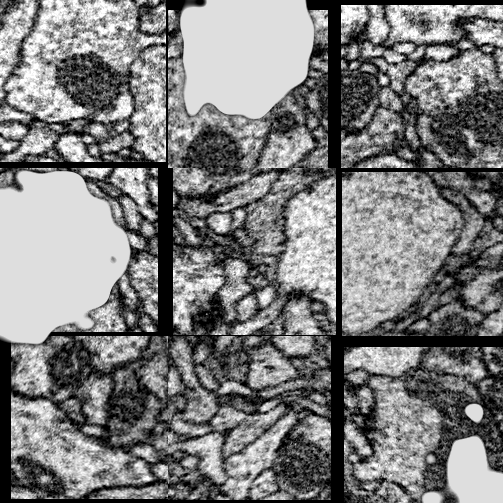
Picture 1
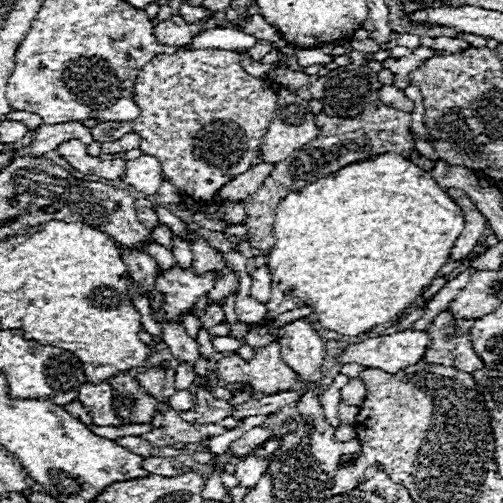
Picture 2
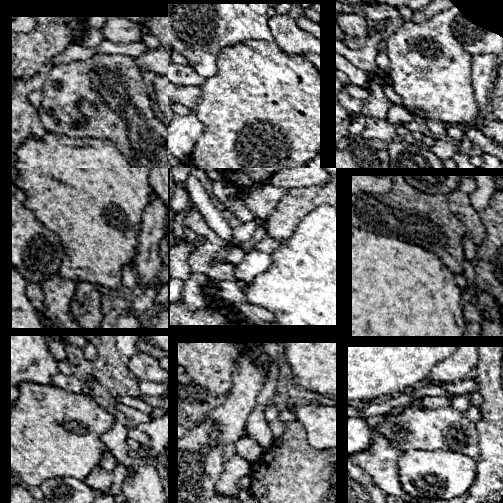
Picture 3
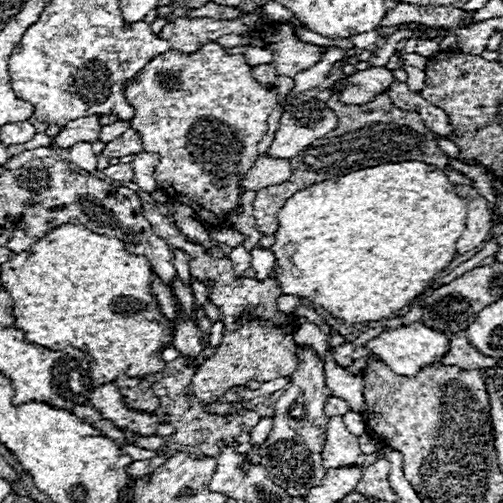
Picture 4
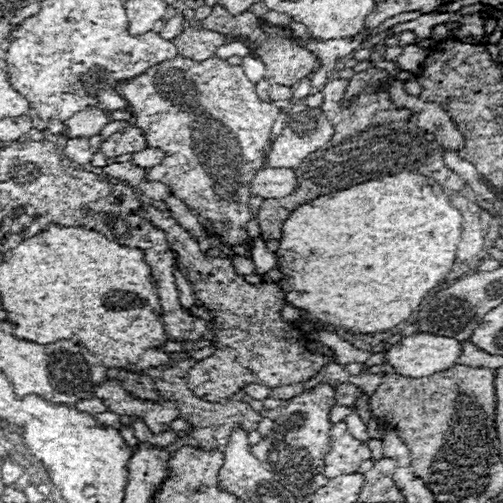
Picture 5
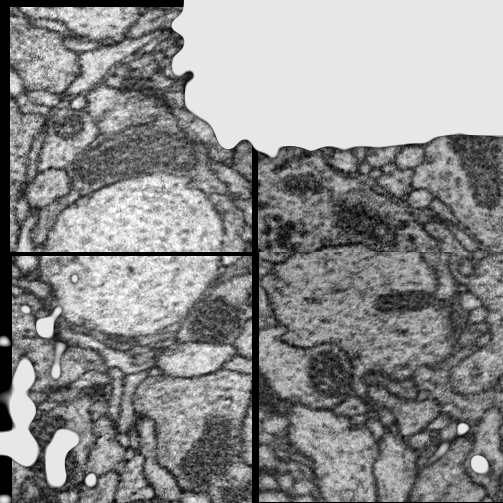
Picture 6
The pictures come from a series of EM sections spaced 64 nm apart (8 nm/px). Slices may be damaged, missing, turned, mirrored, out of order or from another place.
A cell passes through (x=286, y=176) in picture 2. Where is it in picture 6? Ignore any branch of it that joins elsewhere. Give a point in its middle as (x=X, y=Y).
(x=136, y=137)

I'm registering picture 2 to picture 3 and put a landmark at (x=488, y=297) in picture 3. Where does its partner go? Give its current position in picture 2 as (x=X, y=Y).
(x=465, y=170)

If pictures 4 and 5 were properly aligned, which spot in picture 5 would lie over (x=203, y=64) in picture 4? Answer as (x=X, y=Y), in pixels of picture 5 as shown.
(x=208, y=71)

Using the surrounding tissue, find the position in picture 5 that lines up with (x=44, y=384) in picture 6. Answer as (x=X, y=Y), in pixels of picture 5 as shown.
(x=283, y=378)

